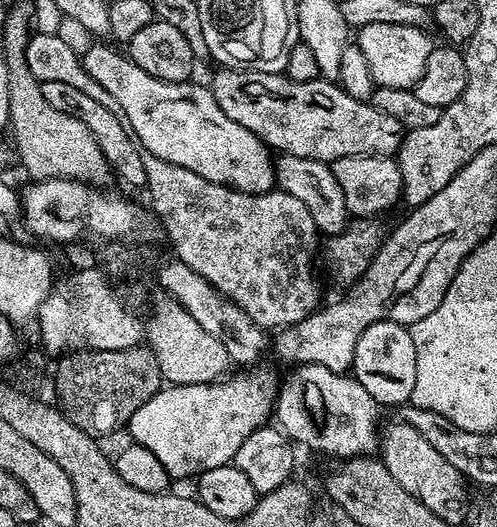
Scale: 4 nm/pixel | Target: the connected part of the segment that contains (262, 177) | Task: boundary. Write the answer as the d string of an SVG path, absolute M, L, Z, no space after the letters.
M94 42L87 52L81 53L82 65L116 102L120 102L120 110L128 125L133 138L145 151L151 152L156 158L164 162L172 162L176 166L184 166L184 170L192 170L192 174L200 174L200 178L208 178L208 182L223 184L241 192L268 192L275 187L275 161L272 159L271 149L252 130L244 130L240 122L232 122L224 110L220 110L220 102L210 93L205 83L195 82L163 82L160 78L152 78L136 62L132 62L129 55L109 48L106 42Z

